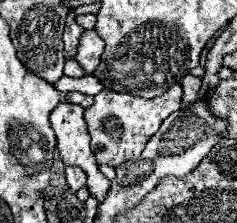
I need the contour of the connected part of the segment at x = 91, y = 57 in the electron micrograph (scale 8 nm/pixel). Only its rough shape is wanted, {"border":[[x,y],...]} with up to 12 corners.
{"border":[[96,30],[80,36],[76,60],[86,74],[94,74],[104,52]]}

